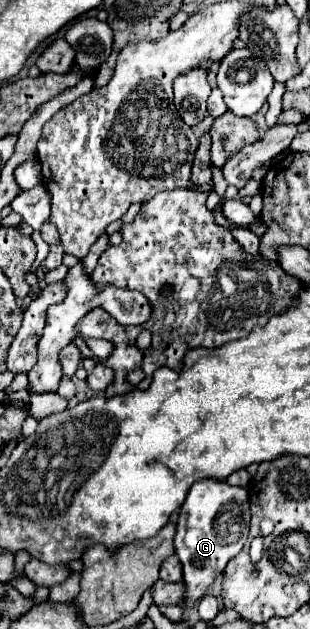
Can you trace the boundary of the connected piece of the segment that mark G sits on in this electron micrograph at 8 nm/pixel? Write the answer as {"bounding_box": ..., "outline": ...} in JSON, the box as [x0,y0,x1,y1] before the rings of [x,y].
{"bounding_box":[174,479,250,605],"outline":[[[204,479],[192,485],[184,505],[180,507],[174,547],[176,555],[184,567],[184,583],[188,587],[184,605],[194,605],[206,593],[208,585],[222,575],[224,567],[232,557],[236,557],[246,539],[250,525],[248,491],[244,487],[232,487],[224,481]]]}

